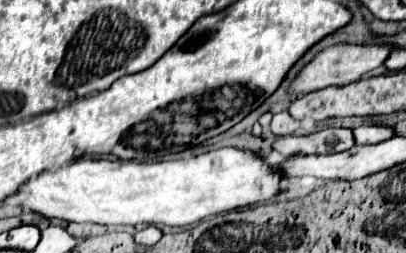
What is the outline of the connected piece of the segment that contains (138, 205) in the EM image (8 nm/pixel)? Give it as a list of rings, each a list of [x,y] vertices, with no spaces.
[[[217,149],[209,153],[201,153],[181,161],[158,161],[148,163],[137,160],[121,160],[112,156],[93,159],[79,157],[71,165],[59,167],[53,171],[43,171],[37,177],[31,177],[27,183],[19,187],[19,195],[23,195],[21,207],[39,213],[47,219],[61,219],[73,223],[99,223],[99,225],[171,225],[171,227],[187,227],[199,223],[201,219],[217,213],[225,213],[231,209],[239,209],[245,205],[253,205],[259,201],[267,201],[279,193],[279,173],[271,169],[259,155],[245,149]]]

